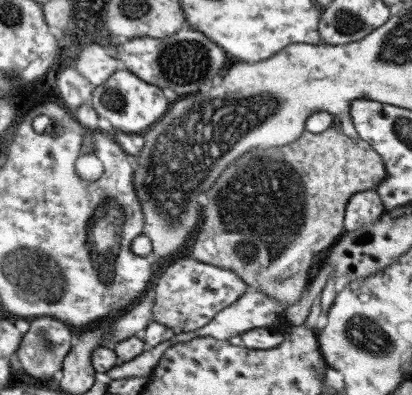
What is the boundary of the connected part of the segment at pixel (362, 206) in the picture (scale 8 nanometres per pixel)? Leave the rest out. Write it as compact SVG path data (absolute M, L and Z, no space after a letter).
M375 189L354 193L344 207L343 227L346 231L359 229L383 213L385 209Z

